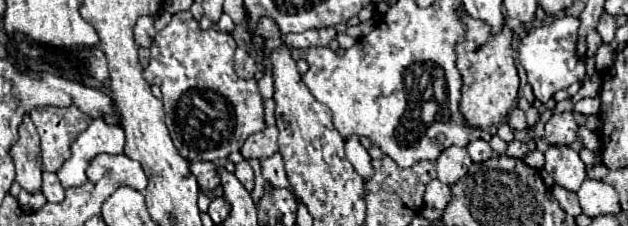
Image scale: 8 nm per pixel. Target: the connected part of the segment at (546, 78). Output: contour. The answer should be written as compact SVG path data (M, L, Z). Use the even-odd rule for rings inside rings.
M562 17L554 19L548 27L534 27L526 33L526 37L520 39L518 45L518 59L522 67L526 69L528 83L534 89L534 95L538 101L548 103L550 97L572 83L578 83L586 75L586 65L580 63L582 59L576 55L576 31L580 21L576 17Z

